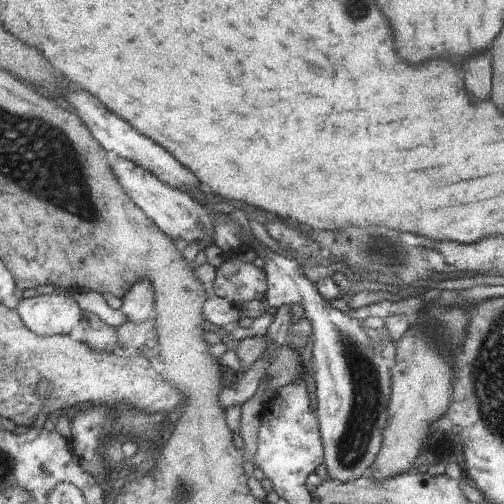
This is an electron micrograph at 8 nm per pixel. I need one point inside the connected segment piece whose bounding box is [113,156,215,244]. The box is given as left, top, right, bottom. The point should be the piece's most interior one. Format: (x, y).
(175, 212)

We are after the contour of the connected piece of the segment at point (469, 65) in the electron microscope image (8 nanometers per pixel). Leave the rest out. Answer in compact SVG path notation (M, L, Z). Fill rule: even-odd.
M476 54L472 58L468 58L464 62L464 82L468 92L472 92L474 100L482 100L488 98L490 92L490 58L486 58L486 54Z

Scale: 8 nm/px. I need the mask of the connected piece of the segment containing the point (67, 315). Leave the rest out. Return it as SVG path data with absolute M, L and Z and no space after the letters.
M71 293L38 295L13 301L24 322L40 335L69 335L85 311L74 300Z

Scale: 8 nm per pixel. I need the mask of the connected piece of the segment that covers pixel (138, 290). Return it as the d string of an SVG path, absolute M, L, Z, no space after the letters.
M142 280L132 286L132 290L123 298L121 310L132 322L148 322L156 316L156 294L152 280Z

